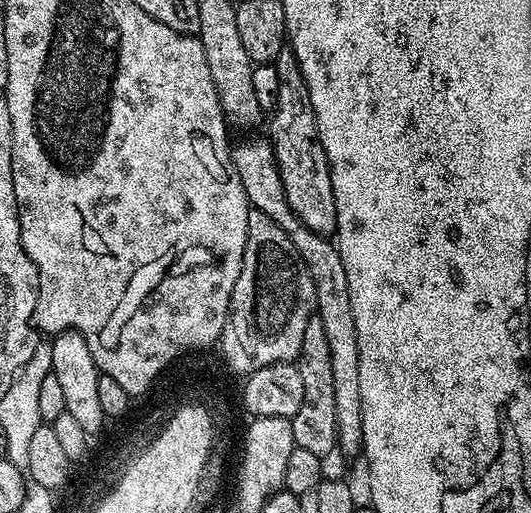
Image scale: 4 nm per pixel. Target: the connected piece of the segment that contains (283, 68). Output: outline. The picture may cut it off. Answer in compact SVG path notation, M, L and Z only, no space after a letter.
M283 46L281 53L277 53L274 65L278 78L277 105L269 115L271 119L269 138L277 161L277 169L281 173L281 185L285 185L285 201L289 201L289 209L297 213L297 217L306 227L313 229L319 235L334 236L337 205L333 201L329 165L325 149L319 140L317 117L309 101L309 89L305 85L305 77L290 46Z

